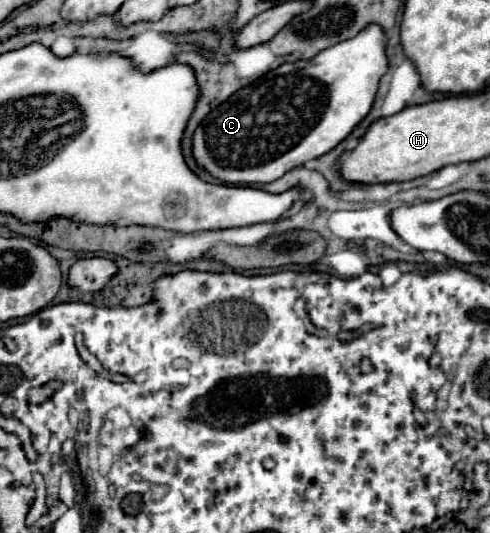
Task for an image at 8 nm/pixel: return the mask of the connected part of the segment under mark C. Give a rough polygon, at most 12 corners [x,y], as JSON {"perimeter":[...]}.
{"perimeter":[[385,33],[283,63],[191,139],[223,183],[271,183],[369,113]]}

